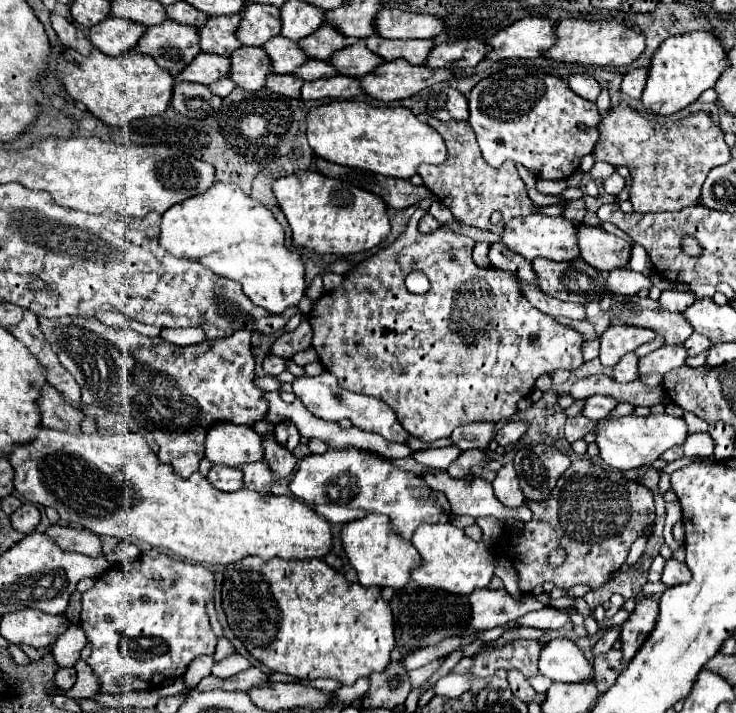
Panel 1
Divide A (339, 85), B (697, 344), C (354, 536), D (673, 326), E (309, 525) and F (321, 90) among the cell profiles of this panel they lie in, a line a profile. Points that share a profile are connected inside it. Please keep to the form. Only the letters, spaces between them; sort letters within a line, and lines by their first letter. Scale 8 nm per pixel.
A F
B
C
D
E

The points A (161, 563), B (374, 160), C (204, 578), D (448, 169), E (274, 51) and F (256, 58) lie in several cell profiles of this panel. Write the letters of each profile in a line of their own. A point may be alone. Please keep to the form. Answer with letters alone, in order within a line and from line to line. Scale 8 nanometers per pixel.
A C
B
D
E
F

